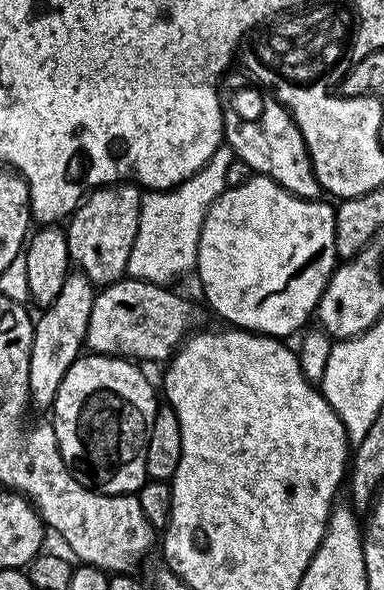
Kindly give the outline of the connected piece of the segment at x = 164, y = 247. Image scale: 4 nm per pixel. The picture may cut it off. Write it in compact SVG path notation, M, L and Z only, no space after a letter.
M224 144L189 180L171 190L150 190L143 194L137 239L127 261L127 274L130 277L168 285L177 276L196 267L204 218L227 188L229 166L236 158L232 147Z

